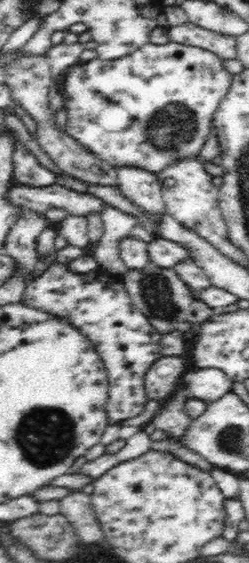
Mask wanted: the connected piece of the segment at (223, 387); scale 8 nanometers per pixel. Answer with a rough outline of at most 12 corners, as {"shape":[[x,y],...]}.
{"shape":[[203,367],[182,377],[195,399],[217,401],[232,391],[224,371]]}

